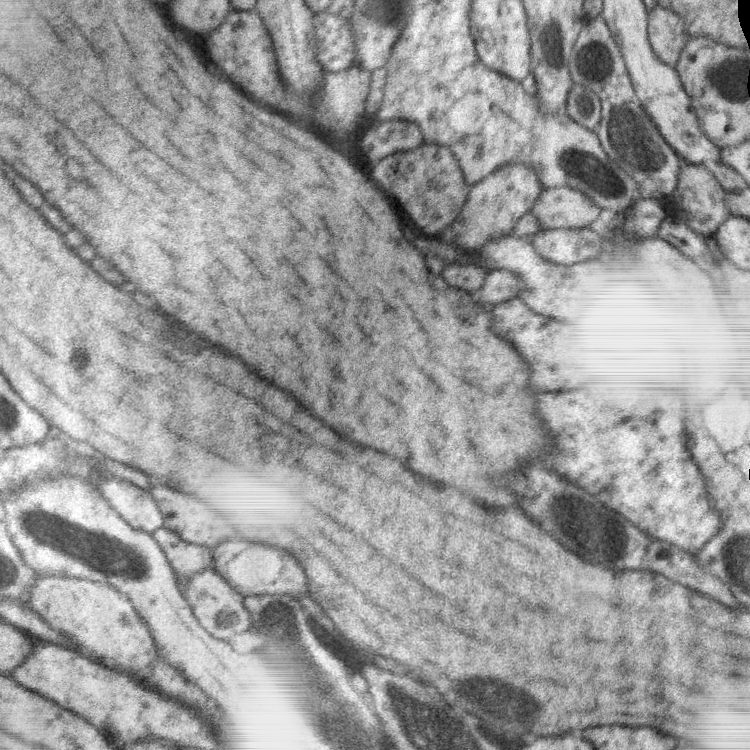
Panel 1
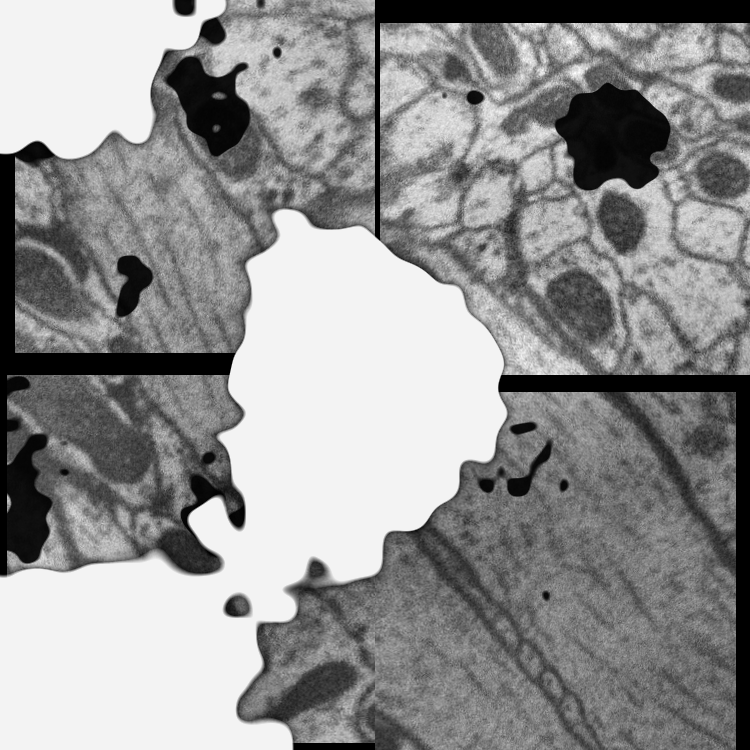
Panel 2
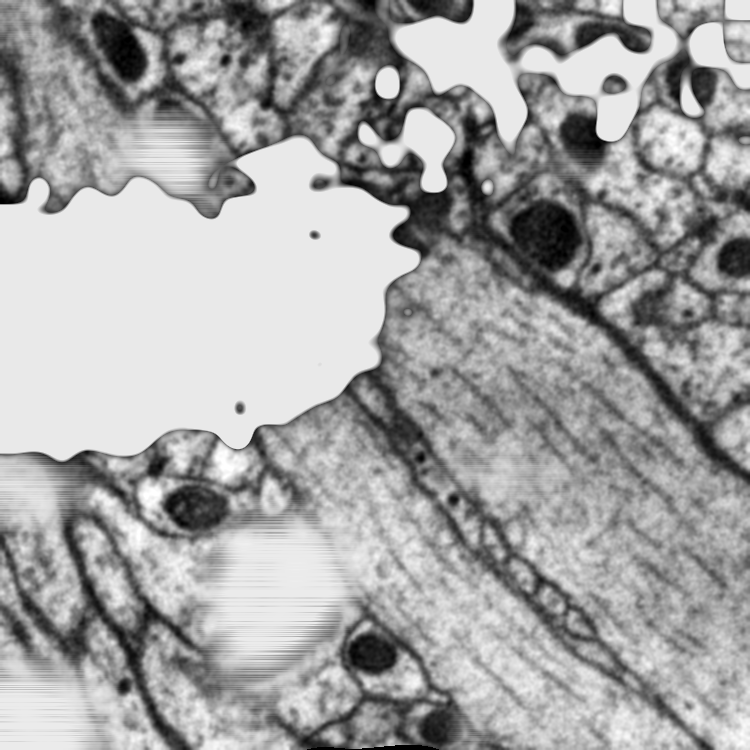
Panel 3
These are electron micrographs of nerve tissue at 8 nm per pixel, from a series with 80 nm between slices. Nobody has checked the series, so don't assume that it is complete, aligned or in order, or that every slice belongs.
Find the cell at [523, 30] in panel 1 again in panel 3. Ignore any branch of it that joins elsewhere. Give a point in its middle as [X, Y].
[669, 142]

